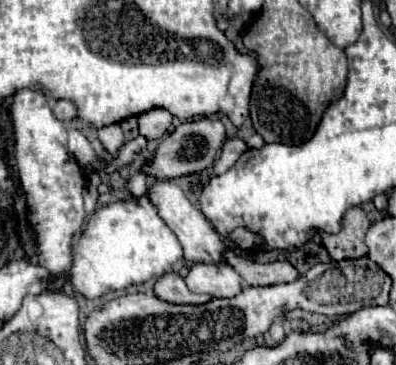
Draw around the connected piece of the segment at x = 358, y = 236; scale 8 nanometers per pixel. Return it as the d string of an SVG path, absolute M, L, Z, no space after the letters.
M351 208L343 218L343 228L339 234L321 234L329 256L337 262L367 256L365 232L369 226L371 222L367 214L361 208Z

